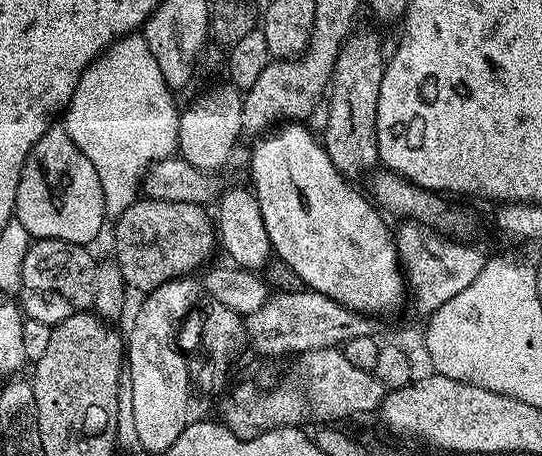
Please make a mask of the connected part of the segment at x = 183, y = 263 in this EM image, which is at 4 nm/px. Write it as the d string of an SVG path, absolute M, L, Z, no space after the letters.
M139 198L135 200L124 214L113 221L114 253L113 259L120 266L127 285L131 289L139 288L139 293L150 292L156 286L164 286L164 282L172 282L179 278L189 277L194 271L216 252L216 224L205 207L192 202L160 202Z

